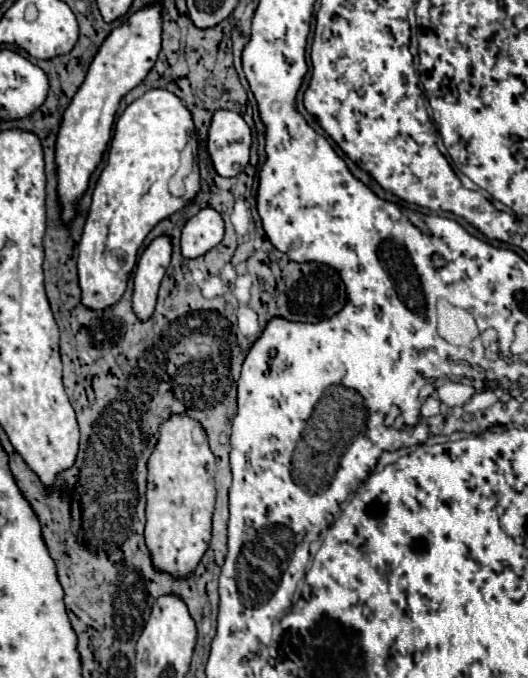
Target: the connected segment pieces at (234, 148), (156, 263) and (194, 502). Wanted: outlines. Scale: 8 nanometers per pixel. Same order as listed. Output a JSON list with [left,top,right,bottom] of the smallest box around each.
[[208,110,252,176],[132,236,172,322],[146,416,214,580]]

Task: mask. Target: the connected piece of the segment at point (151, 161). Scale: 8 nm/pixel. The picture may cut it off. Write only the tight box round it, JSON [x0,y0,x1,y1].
[78,88,200,310]

